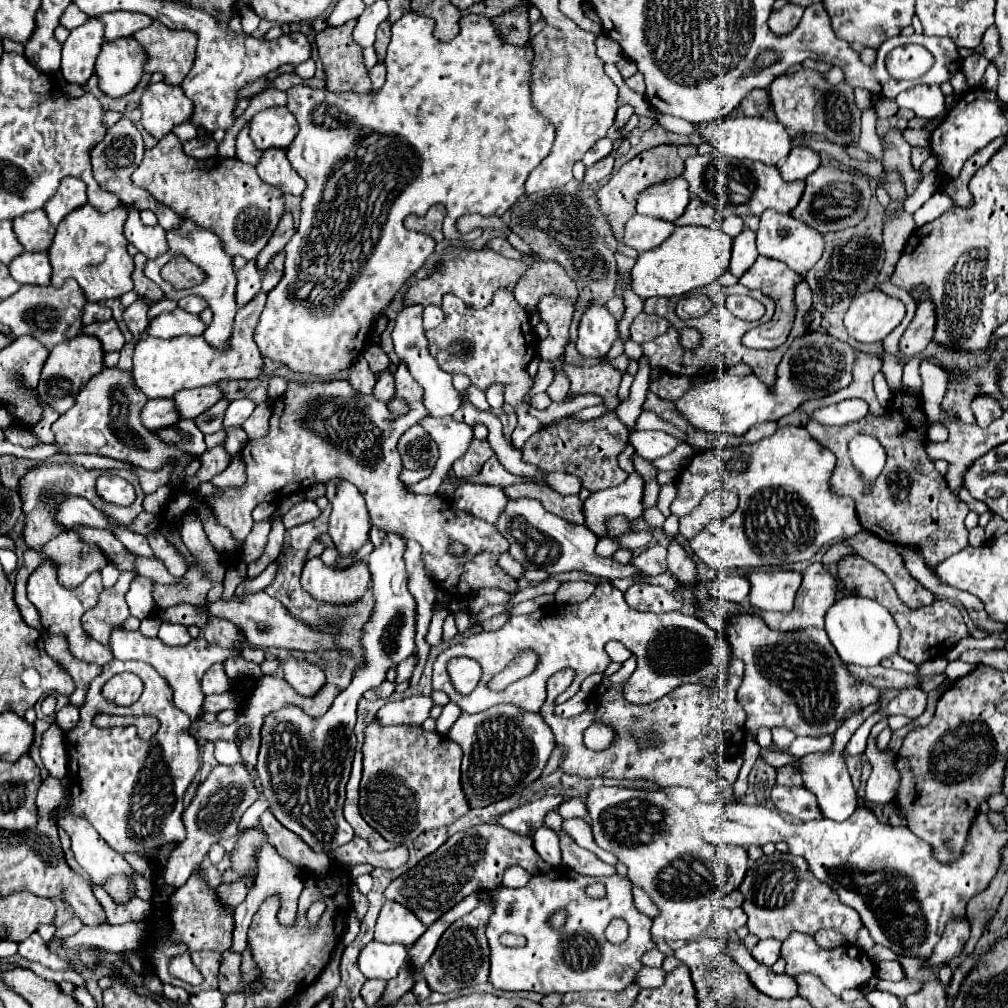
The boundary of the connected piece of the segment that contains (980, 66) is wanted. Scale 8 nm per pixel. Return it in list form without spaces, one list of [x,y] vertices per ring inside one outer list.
[[[974,52],[972,56],[968,56],[968,58],[962,62],[962,72],[966,74],[970,88],[980,88],[980,80],[982,80],[984,70],[986,70],[988,64],[990,64],[990,60],[984,58],[984,56],[978,54],[978,52]]]

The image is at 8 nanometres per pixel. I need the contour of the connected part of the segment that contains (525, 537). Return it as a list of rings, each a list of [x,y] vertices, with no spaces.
[[[508,500],[506,510],[502,510],[502,516],[498,518],[498,524],[494,524],[496,530],[506,536],[510,548],[508,554],[518,560],[526,570],[546,570],[546,572],[572,572],[572,570],[580,570],[586,574],[592,574],[596,578],[606,578],[606,580],[614,580],[614,578],[632,578],[636,576],[638,580],[648,578],[644,572],[638,572],[638,568],[634,568],[634,564],[618,564],[612,558],[596,558],[596,536],[594,532],[590,532],[586,526],[574,526],[568,520],[562,520],[560,516],[554,516],[552,512],[548,512],[546,508],[542,508],[540,500]]]

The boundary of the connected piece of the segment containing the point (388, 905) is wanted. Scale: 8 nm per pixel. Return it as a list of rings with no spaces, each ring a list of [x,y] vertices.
[[[384,902],[376,922],[374,940],[388,944],[400,942],[404,946],[412,946],[424,932],[424,924],[408,908],[398,902]]]

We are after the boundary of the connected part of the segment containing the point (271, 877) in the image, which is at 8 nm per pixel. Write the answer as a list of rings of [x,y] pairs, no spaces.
[[[266,844],[266,846],[258,852],[256,860],[258,860],[258,880],[256,880],[254,888],[248,892],[246,900],[234,910],[234,932],[232,932],[232,946],[230,946],[230,950],[232,950],[232,952],[238,952],[238,954],[242,954],[244,948],[246,948],[246,932],[248,932],[250,920],[252,920],[254,912],[258,910],[258,904],[260,904],[266,896],[276,894],[276,892],[280,894],[281,908],[279,910],[278,921],[281,924],[290,925],[290,922],[292,922],[294,916],[296,916],[296,902],[298,902],[298,896],[300,896],[300,892],[302,892],[302,878],[300,878],[300,872],[302,872],[302,870],[300,870],[298,866],[290,864],[286,858],[278,856],[278,852],[276,852],[274,846]]]

